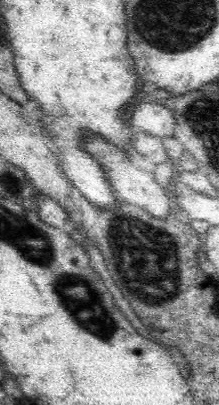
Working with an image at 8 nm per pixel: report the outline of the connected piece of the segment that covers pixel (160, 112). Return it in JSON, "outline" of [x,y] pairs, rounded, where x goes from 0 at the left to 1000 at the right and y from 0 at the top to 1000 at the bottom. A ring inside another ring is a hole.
{"outline":[[[689,244],[653,247],[607,269],[584,306],[735,346],[758,338],[790,341],[804,319],[785,269],[740,259],[726,247],[689,249]]]}

